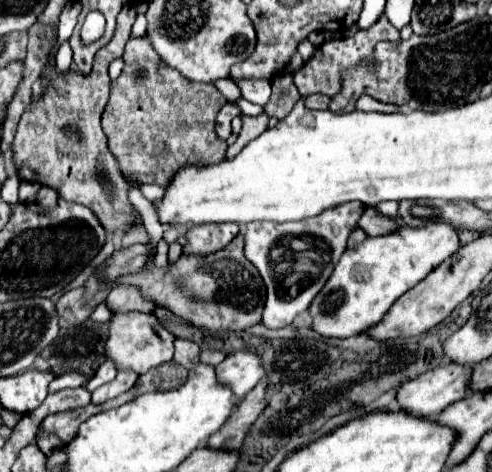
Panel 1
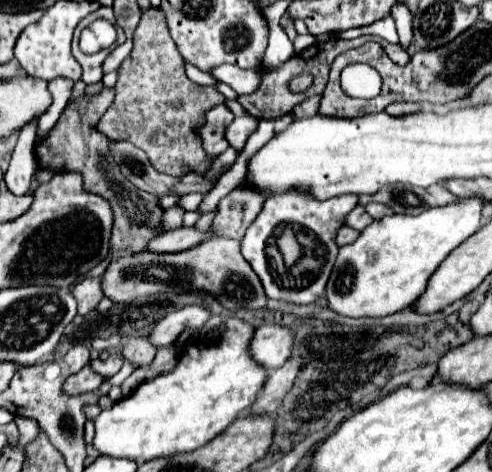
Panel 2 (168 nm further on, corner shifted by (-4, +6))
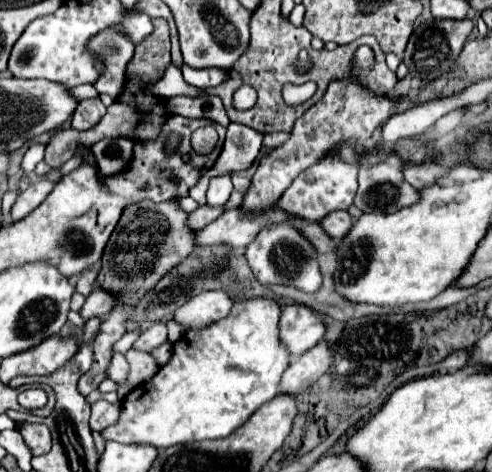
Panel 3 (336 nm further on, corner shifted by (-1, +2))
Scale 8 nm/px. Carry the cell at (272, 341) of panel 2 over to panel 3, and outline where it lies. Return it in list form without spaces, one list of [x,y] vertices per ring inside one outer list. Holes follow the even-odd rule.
[[[287,306],[279,318],[279,342],[289,350],[291,358],[313,348],[325,332],[319,314],[307,306]]]

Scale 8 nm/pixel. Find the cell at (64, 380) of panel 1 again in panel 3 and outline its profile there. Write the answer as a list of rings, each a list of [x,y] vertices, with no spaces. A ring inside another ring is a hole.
[[[113,354],[113,358],[111,358],[111,362],[109,362],[107,368],[109,368],[107,370],[107,378],[111,378],[113,382],[119,384],[117,394],[123,398],[129,392],[129,388],[125,386],[125,378],[127,378],[127,370],[129,370],[125,356],[123,354]]]

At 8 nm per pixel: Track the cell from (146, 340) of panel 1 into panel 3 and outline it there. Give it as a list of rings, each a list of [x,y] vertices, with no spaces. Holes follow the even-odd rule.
[[[209,290],[193,296],[177,308],[173,320],[185,330],[201,330],[225,318],[231,310],[231,298],[223,290]]]

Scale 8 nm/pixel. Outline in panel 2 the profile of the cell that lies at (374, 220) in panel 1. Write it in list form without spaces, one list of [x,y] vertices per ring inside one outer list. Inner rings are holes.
[[[356,206],[356,208],[346,216],[346,220],[344,220],[346,226],[350,226],[350,228],[354,228],[354,230],[358,230],[358,232],[362,232],[370,222],[372,222],[372,218],[370,218],[370,214],[368,214],[362,206]]]

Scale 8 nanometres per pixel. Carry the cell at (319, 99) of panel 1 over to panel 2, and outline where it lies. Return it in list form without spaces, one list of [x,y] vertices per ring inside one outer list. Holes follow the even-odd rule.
[[[320,96],[308,98],[306,102],[302,102],[300,106],[296,106],[296,108],[292,110],[292,118],[310,118],[310,116],[316,116],[316,112],[318,112],[318,102],[320,102]]]

